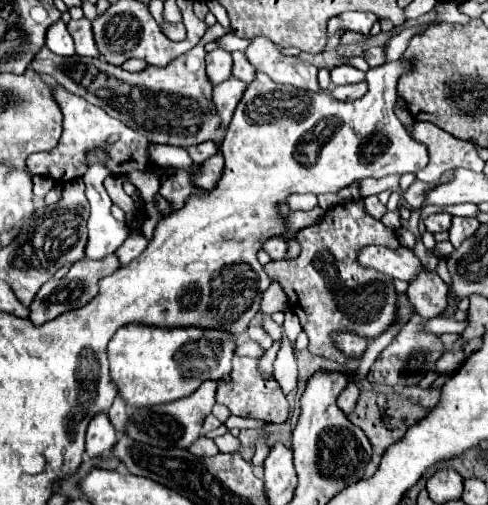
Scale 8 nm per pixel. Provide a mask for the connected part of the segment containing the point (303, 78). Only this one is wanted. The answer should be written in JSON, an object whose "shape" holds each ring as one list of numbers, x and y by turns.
{"shape":[[255,36,245,54,257,72,267,74,277,84,289,84,303,90,319,90,317,68,311,62,301,62,297,56,281,54,281,48,265,36]]}

